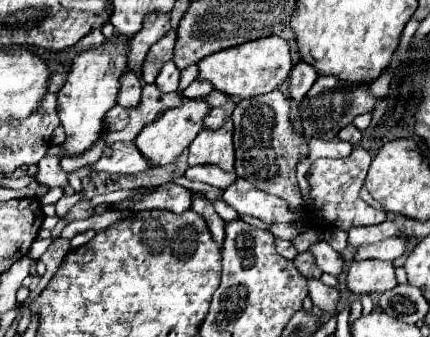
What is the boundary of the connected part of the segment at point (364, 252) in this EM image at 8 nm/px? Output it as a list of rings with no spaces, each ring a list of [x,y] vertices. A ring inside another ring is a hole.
[[[392,237],[392,239],[380,241],[380,243],[372,243],[372,245],[360,245],[354,253],[354,261],[360,261],[360,259],[390,259],[390,261],[394,261],[400,255],[404,255],[406,243],[408,241]]]

